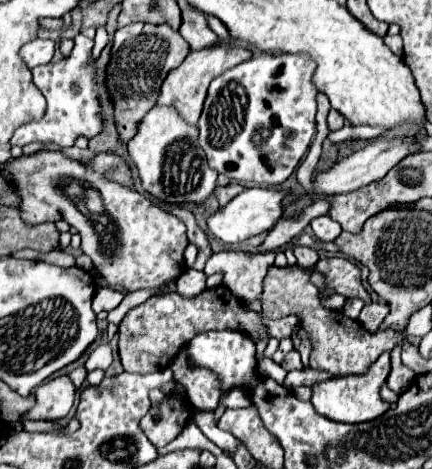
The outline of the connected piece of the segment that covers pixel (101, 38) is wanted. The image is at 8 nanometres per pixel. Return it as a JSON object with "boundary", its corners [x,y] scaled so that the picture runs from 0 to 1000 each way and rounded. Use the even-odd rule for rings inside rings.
{"boundary":[[[236,55],[236,60],[227,60],[222,64],[222,81],[218,81],[218,102],[213,102],[213,122],[215,126],[225,126],[231,119],[231,111],[236,111],[236,102],[250,94],[250,72],[245,72],[245,60]],[[241,64],[241,68],[236,68]]]}

